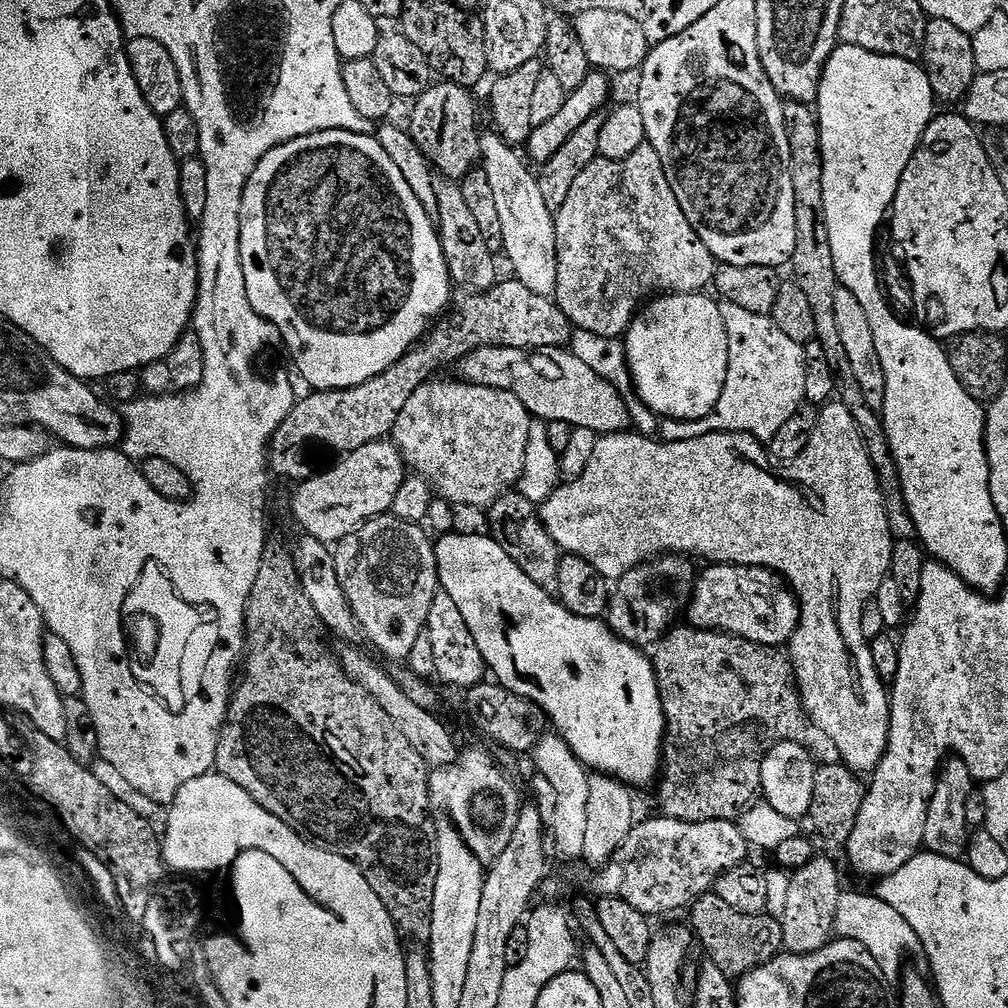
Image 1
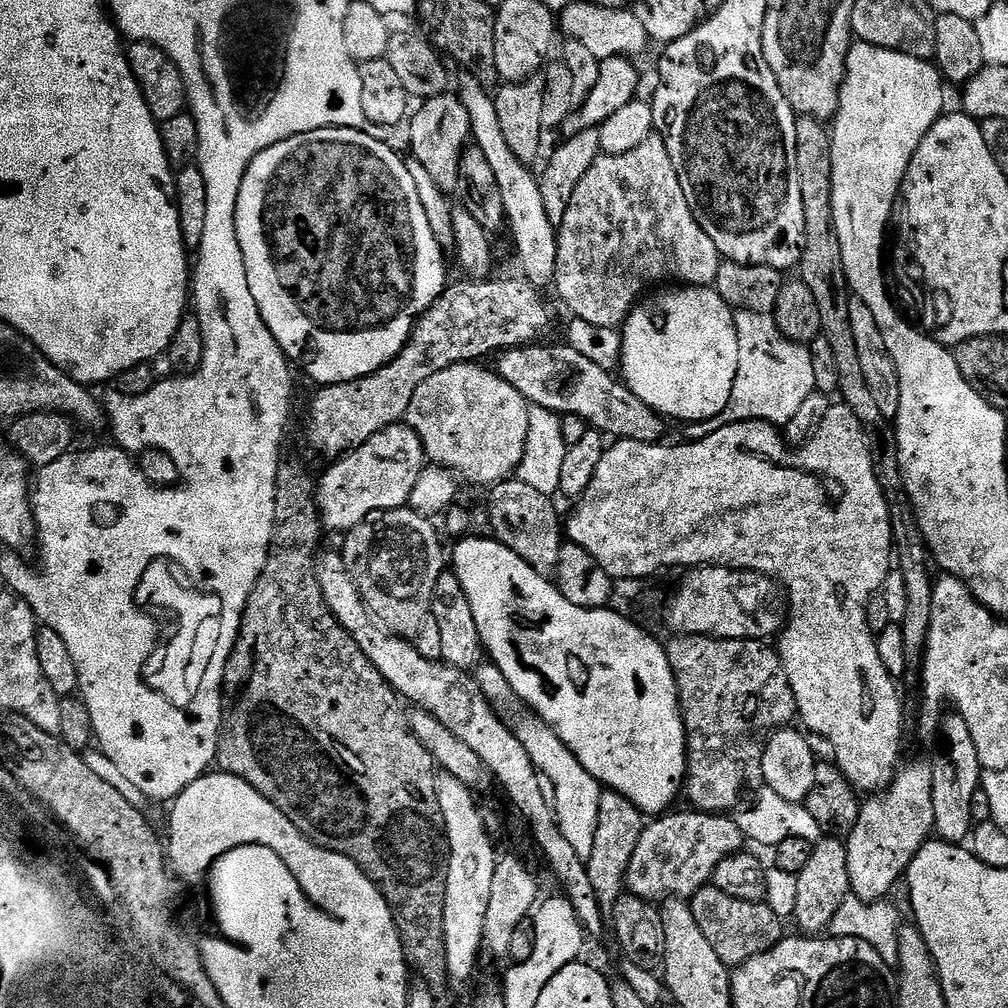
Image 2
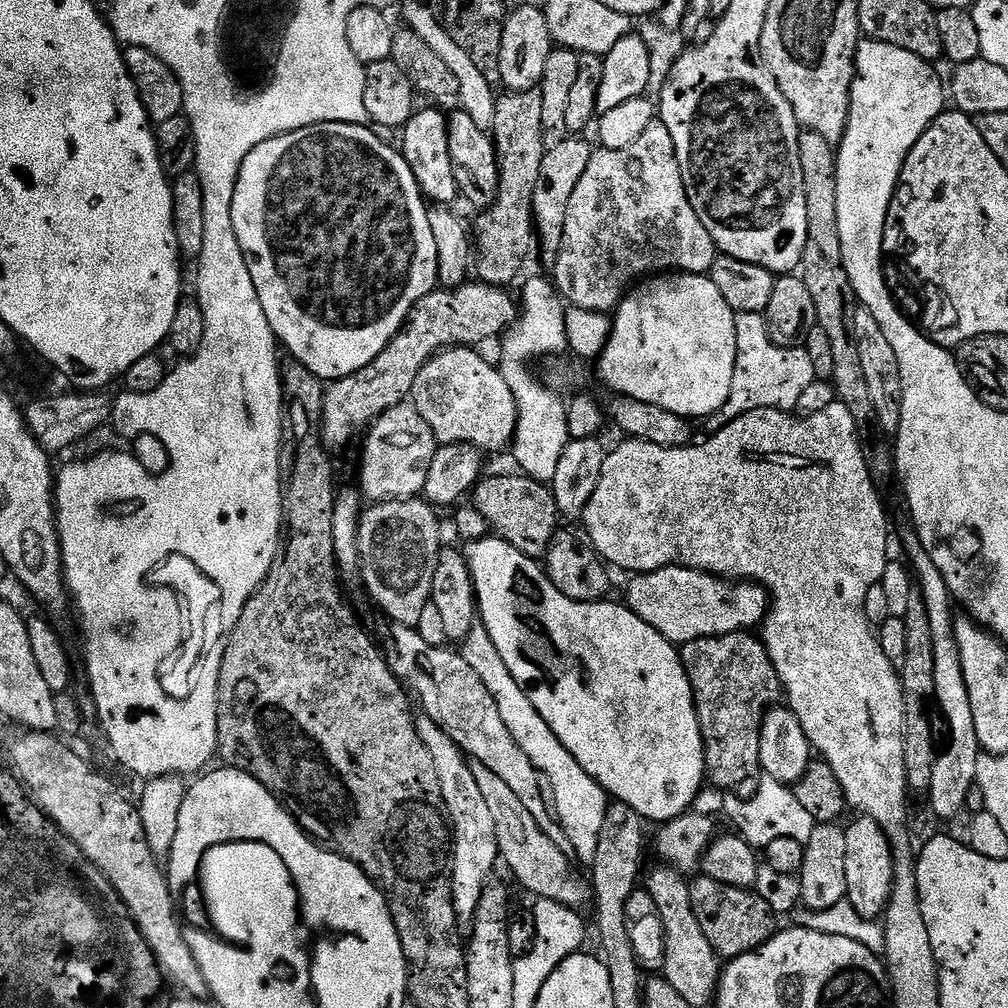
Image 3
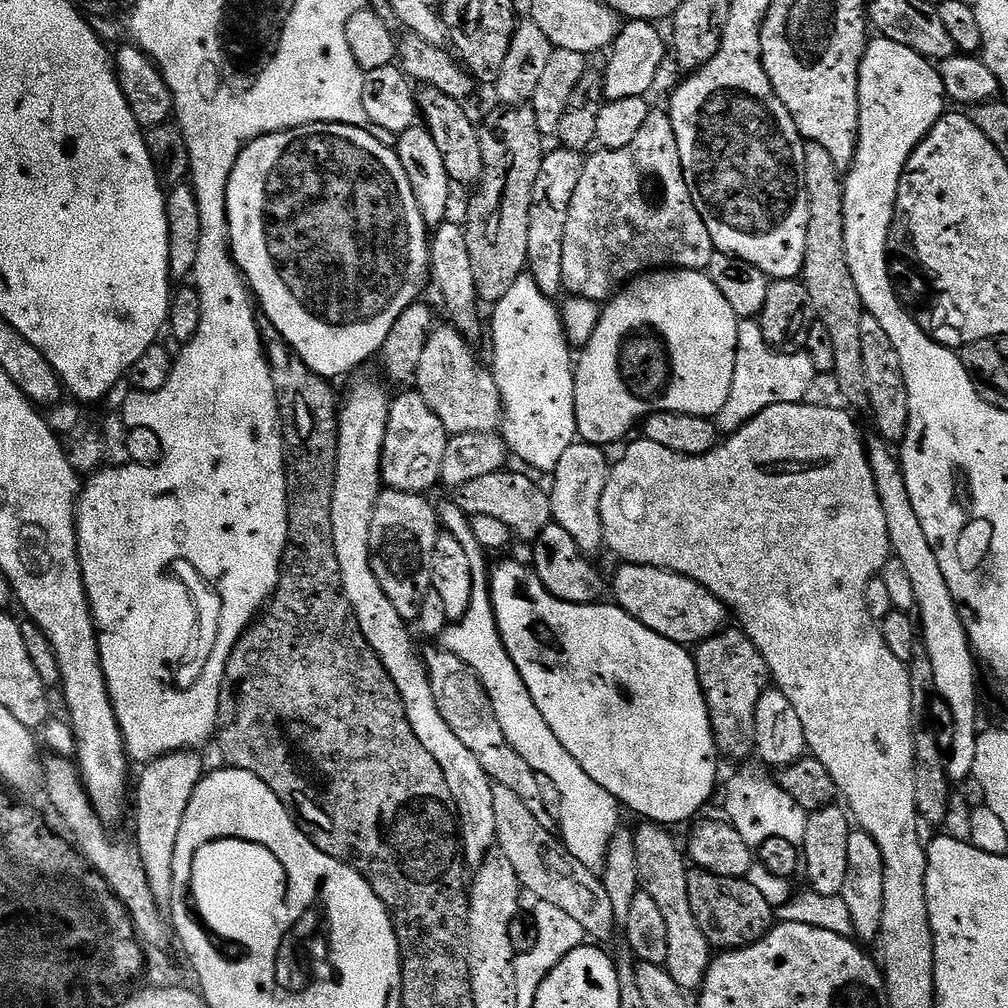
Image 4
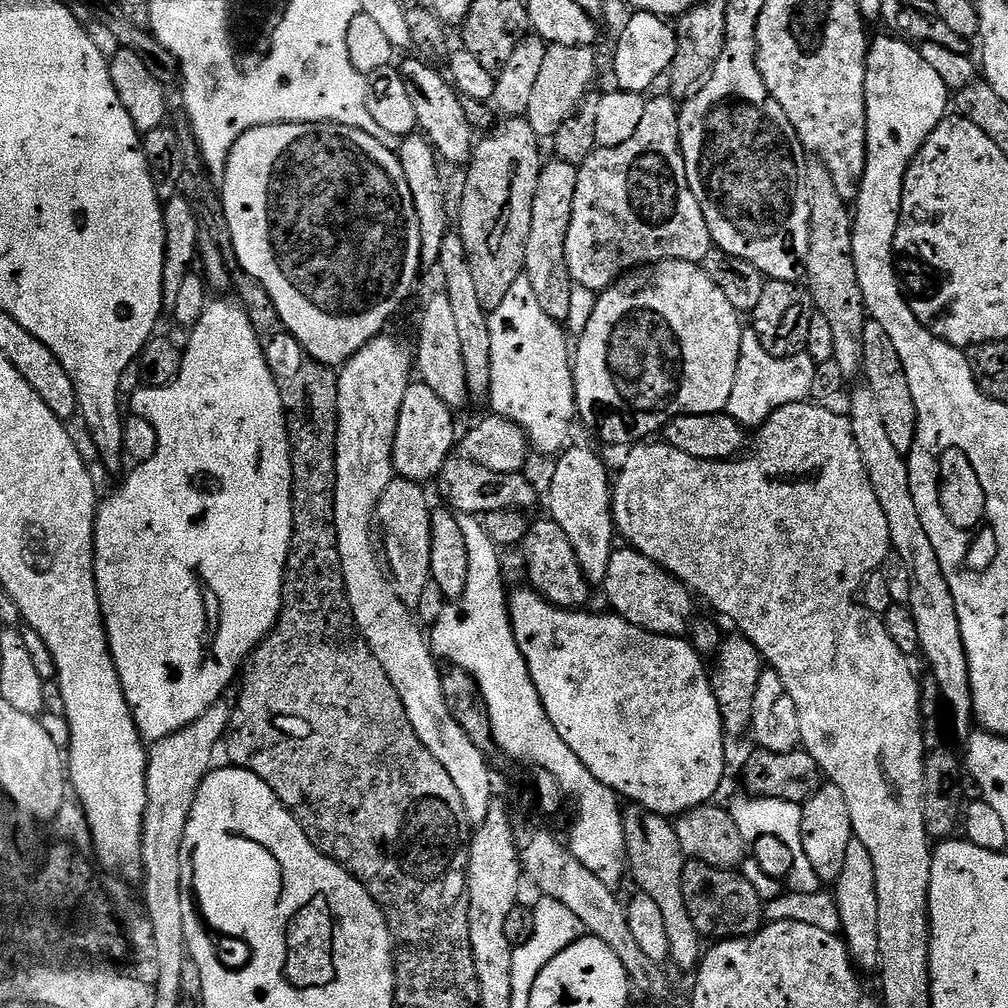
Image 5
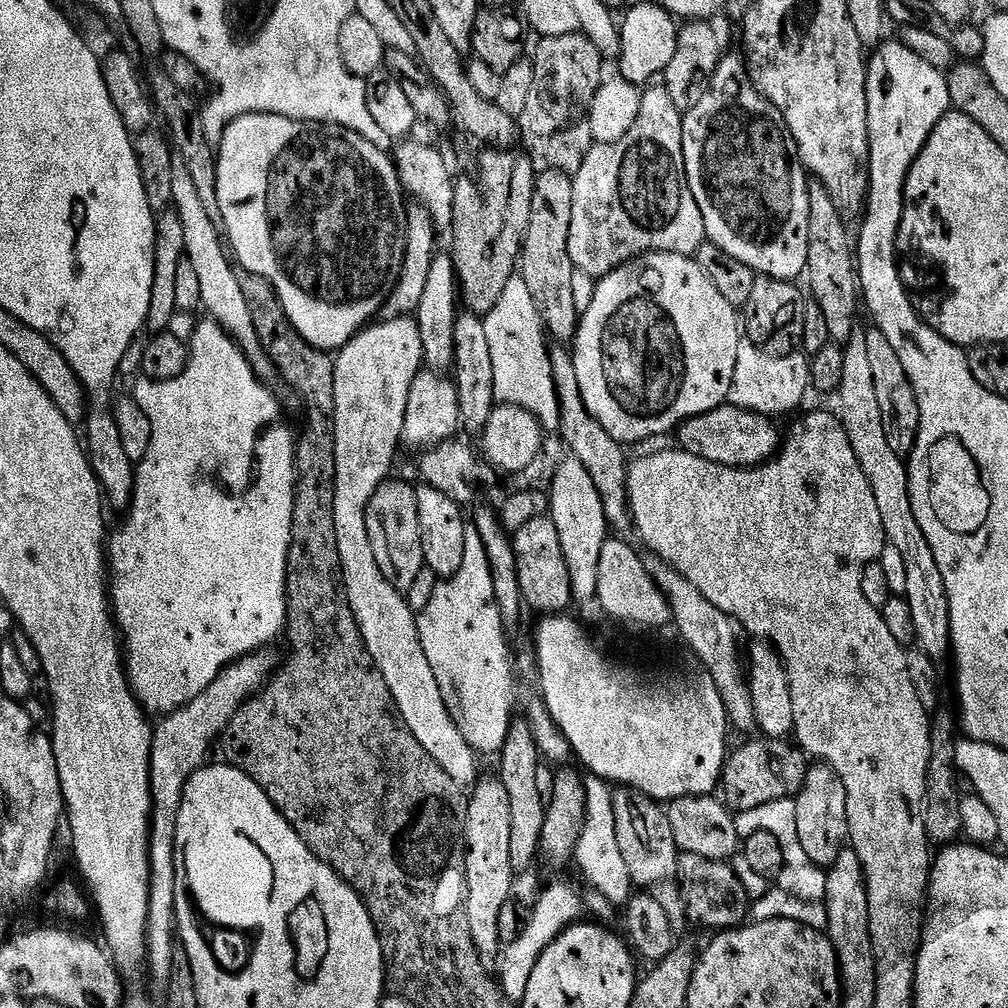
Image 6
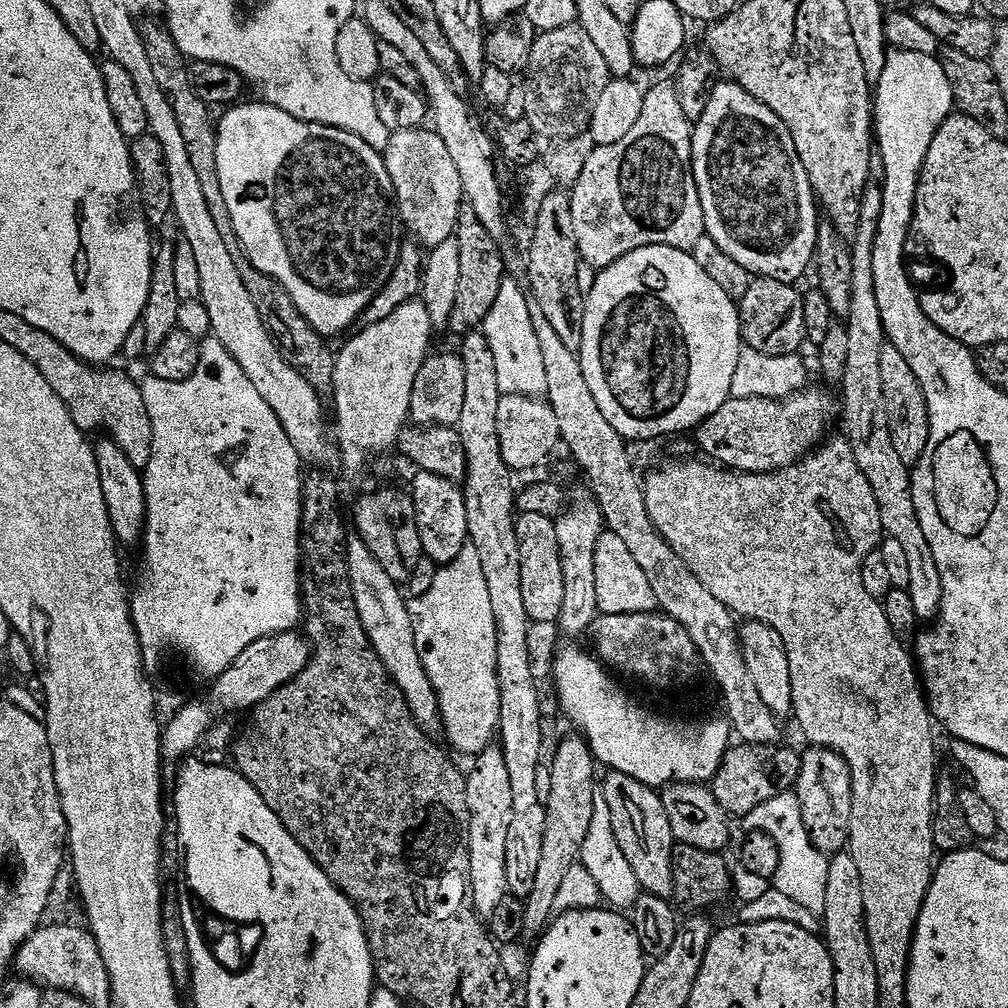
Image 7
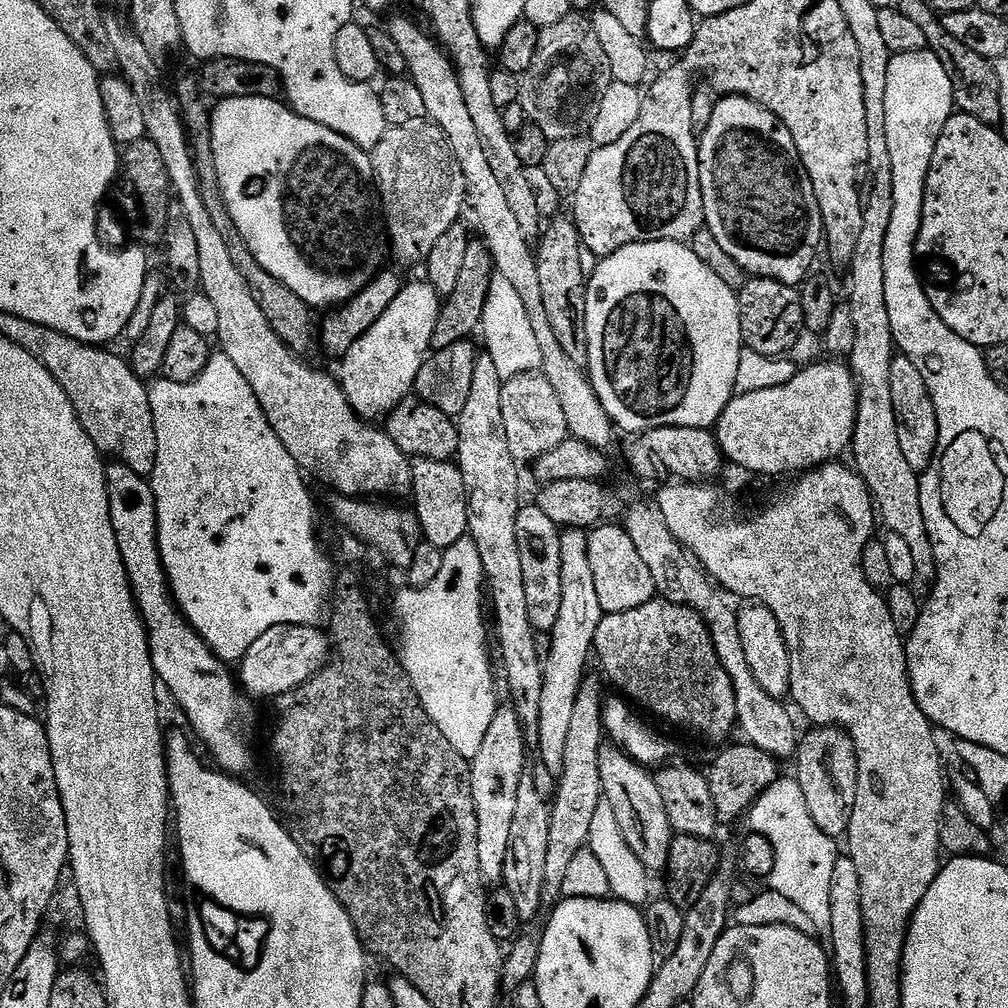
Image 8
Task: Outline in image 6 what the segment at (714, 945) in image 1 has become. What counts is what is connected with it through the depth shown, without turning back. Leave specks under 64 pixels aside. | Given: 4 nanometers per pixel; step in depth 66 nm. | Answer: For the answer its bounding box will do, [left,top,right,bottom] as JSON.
[678,852,750,930]

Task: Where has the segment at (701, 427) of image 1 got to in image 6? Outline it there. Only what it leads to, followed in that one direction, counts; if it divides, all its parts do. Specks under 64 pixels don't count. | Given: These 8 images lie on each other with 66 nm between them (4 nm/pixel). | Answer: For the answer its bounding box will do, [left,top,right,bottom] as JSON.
[728,338,812,418]

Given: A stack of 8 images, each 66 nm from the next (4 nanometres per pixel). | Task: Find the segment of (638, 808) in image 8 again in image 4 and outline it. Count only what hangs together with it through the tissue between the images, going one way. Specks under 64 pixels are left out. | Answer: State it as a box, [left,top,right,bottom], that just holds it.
[634,822,714,992]

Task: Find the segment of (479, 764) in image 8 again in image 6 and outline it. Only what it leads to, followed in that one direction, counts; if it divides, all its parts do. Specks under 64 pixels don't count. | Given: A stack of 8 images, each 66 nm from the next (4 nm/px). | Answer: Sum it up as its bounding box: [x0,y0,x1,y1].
[464,778,514,966]

